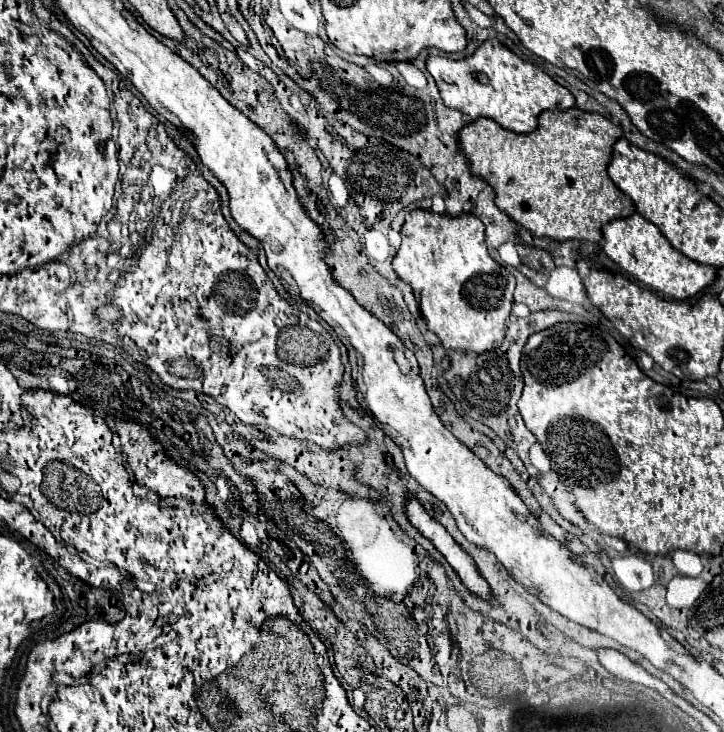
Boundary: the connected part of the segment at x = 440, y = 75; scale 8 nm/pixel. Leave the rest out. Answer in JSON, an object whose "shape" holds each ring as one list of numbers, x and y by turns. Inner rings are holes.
{"shape":[[498,40,484,42,470,58,450,60,442,56,428,58,428,70,434,76,444,104,476,118,492,118,502,128,526,134,538,126,538,116,544,110,568,110,574,106,574,96,568,88,554,82,538,66,520,60]]}

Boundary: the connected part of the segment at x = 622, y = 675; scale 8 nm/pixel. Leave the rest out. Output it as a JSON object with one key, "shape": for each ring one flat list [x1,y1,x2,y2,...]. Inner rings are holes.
{"shape":[[598,648,596,654,598,654,598,660,602,662,602,666,604,666,610,674,614,674,616,678,644,684,644,686,656,690,658,694,662,694,666,700,670,700,672,704,676,704,676,706,680,708,680,696,674,694,662,680,658,680,658,678,654,678,652,674,648,674,640,664,632,662,628,656,620,654,618,650,612,650,612,648]]}

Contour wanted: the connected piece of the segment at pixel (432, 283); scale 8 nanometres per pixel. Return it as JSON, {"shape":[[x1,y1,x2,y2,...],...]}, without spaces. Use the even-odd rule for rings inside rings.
{"shape":[[412,210,406,216,406,222,400,230,402,244,394,256,396,274,414,288,416,298,420,298,420,310,426,318,428,328,440,336,442,344,450,350,462,352,488,352,502,344,506,334,506,320,512,308,512,292,514,292,514,276,490,258,486,240,484,240,484,224,472,214,436,214,432,210]]}

